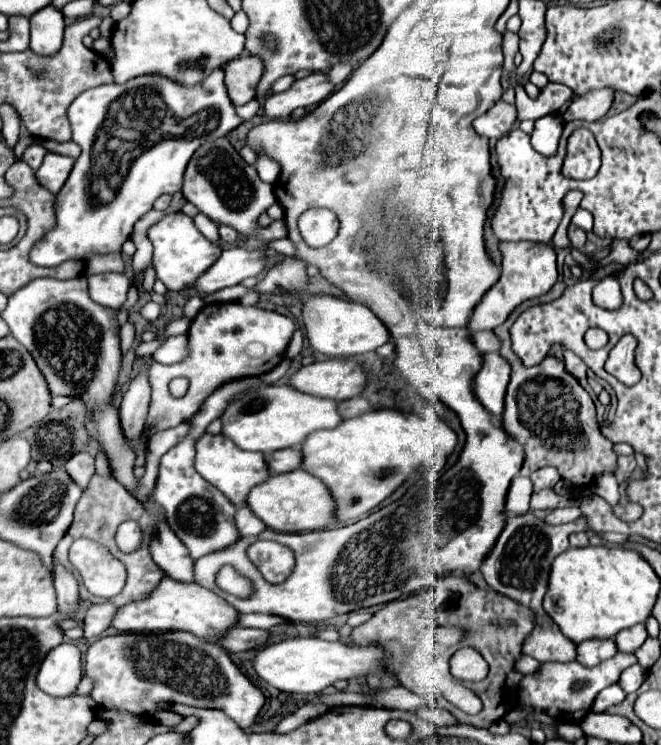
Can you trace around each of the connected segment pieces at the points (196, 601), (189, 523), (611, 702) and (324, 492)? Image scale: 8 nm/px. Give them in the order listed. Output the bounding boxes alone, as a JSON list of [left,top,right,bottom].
[[113,578,239,640],[153,378,263,560],[593,684,625,710],[247,468,337,532]]

